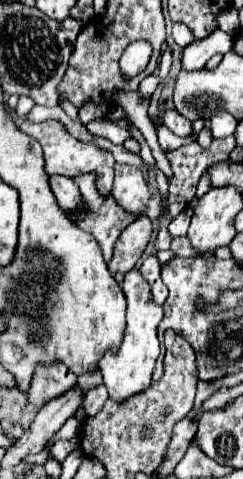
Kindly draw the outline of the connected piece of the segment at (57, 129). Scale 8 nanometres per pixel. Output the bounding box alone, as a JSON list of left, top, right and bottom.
[20,121,114,195]

